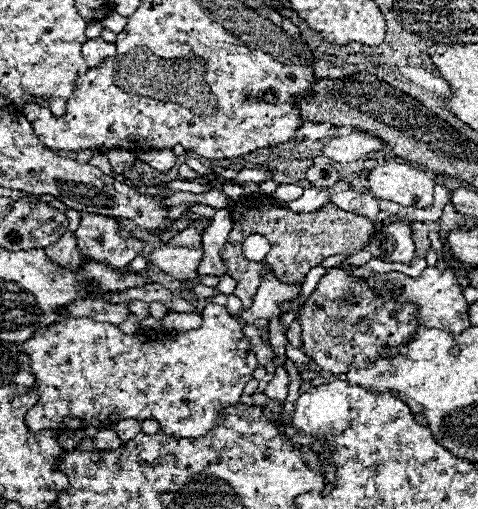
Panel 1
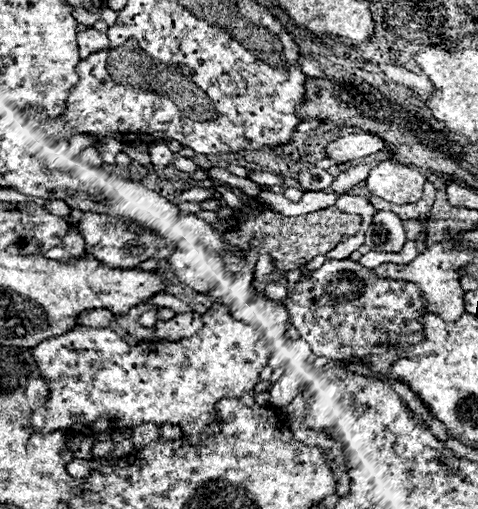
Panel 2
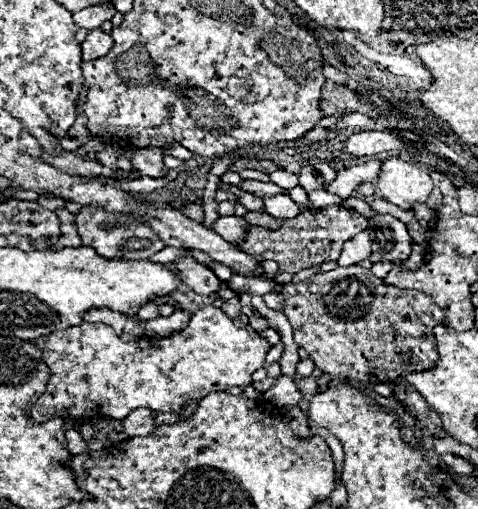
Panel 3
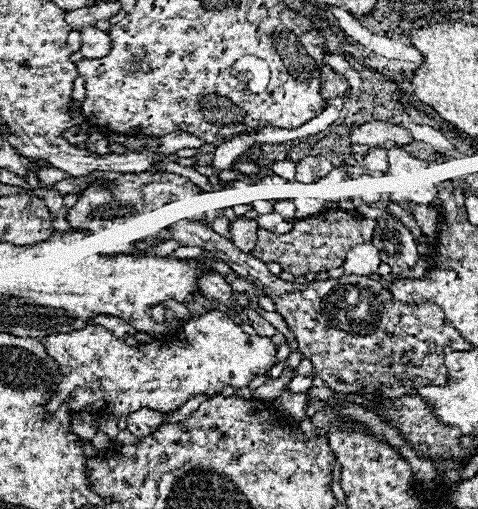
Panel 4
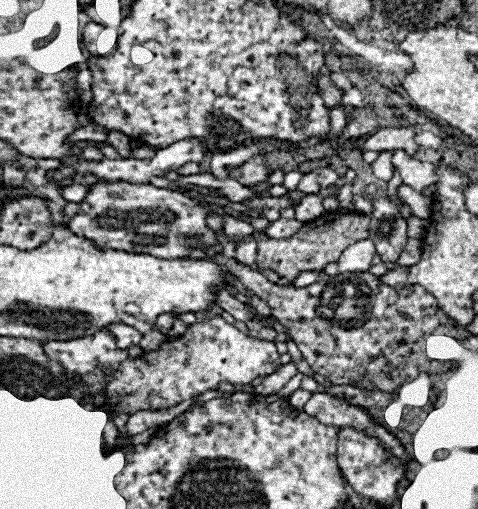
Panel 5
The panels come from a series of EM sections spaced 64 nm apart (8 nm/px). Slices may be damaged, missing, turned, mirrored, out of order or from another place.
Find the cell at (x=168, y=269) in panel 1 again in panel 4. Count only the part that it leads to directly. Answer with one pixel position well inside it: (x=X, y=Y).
(x=211, y=284)

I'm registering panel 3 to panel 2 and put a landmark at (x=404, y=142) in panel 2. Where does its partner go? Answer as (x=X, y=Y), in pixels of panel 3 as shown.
(x=412, y=140)

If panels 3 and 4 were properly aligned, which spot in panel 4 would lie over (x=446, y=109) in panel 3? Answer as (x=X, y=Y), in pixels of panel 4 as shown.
(x=446, y=100)

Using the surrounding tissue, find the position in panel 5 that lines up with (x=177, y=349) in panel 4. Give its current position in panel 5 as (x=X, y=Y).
(x=182, y=350)

